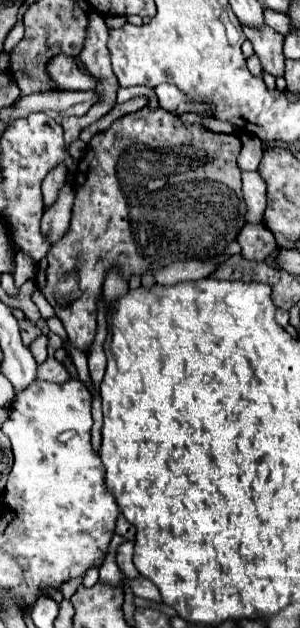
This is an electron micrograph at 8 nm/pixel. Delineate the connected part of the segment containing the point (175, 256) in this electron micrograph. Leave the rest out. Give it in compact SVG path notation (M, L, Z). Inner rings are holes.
M142 107L136 113L128 113L124 117L120 117L118 121L114 121L114 125L110 125L110 129L106 129L104 133L96 133L96 137L92 137L92 141L88 143L88 151L86 151L86 169L82 171L84 181L78 183L80 187L76 187L76 197L74 197L74 207L72 207L72 219L70 219L70 229L68 233L52 245L52 249L46 253L44 259L38 261L36 267L36 285L38 289L44 293L44 297L48 299L48 303L54 307L58 319L64 323L64 329L68 333L68 339L74 347L86 351L88 345L94 341L96 337L96 315L98 315L98 299L102 297L102 287L104 287L104 279L106 273L114 267L118 267L118 271L122 273L124 279L130 279L132 275L142 277L144 273L152 273L156 275L156 271L160 271L166 265L172 265L176 261L188 261L188 259L196 259L196 261L204 261L204 259L212 259L220 253L224 253L224 249L236 241L240 229L246 225L246 201L242 195L242 169L238 167L236 159L240 155L242 143L236 135L226 135L226 133L214 133L210 129L206 129L202 123L184 123L178 115L158 107L158 109L150 109L150 107Z

